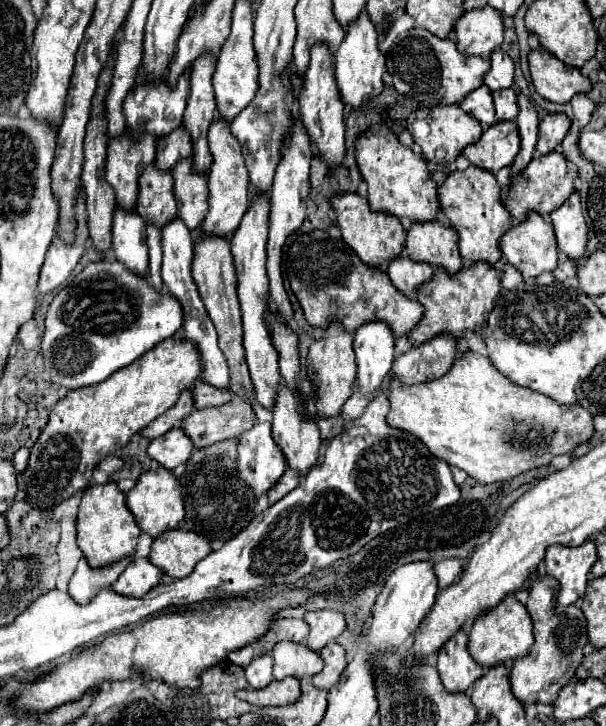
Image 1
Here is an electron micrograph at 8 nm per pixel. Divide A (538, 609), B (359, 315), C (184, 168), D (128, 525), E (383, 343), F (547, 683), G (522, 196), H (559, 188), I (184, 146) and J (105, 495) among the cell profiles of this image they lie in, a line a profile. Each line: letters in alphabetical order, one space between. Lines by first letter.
A F
B
C
D J
E
G H
I

